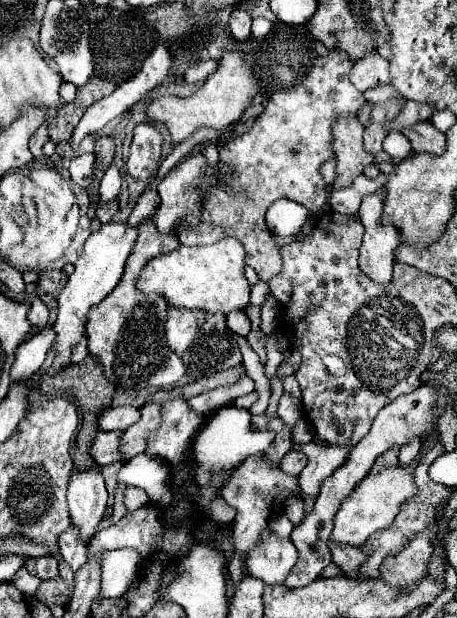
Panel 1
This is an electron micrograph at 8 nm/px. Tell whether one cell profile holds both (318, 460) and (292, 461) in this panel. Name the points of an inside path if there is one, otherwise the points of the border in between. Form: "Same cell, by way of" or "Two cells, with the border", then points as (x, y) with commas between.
Two cells, with the border (297, 447), (308, 458), (307, 466), (303, 468), (303, 471), (301, 472), (301, 474), (299, 474), (299, 477), (297, 477)

